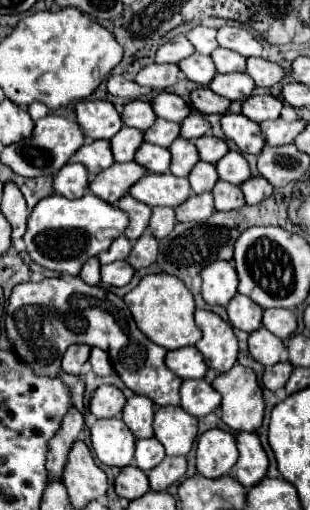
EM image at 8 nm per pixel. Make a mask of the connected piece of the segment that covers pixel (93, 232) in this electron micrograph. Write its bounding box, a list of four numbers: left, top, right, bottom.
[23,164,129,276]

